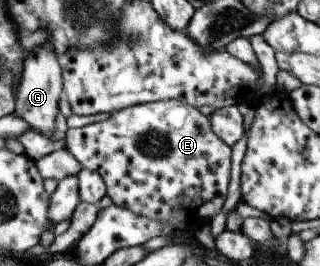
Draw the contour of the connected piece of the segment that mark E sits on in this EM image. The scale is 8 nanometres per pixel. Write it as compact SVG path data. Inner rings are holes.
M167 99L128 106L113 113L106 121L68 128L66 139L66 149L79 160L82 168L101 175L106 184L106 195L114 204L137 216L179 225L194 220L210 222L223 208L231 178L231 147L213 132L209 116L201 114L191 104Z

